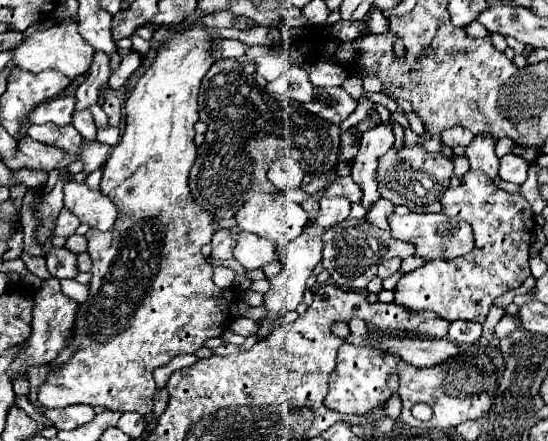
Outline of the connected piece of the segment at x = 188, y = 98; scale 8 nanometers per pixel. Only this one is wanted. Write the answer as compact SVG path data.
M192 24L186 26L184 30L178 30L176 34L172 34L158 50L152 66L140 76L140 80L136 82L134 90L130 92L130 98L126 100L124 108L126 108L126 130L120 138L120 142L112 148L112 154L108 158L108 162L104 164L104 176L102 176L102 184L100 190L102 194L106 194L118 208L118 218L112 226L112 230L108 232L98 232L98 230L90 230L86 232L86 240L88 240L88 254L92 256L92 286L90 286L90 294L84 306L80 306L80 312L76 314L76 322L74 322L74 338L78 342L78 352L70 358L68 364L60 366L60 368L52 368L52 374L48 378L48 382L44 382L40 386L38 392L38 402L44 408L64 408L70 404L88 404L88 406L104 406L108 410L122 410L122 412L138 412L142 416L150 414L154 408L152 396L156 392L156 384L152 378L154 368L168 364L174 356L178 354L192 354L198 348L202 348L202 344L208 338L216 338L220 336L226 326L232 322L230 316L230 306L232 302L236 302L236 290L222 290L212 282L212 266L204 262L204 256L200 254L200 248L204 244L208 244L212 240L214 234L214 222L212 216L208 212L204 212L204 208L200 208L190 194L188 188L188 174L190 168L196 160L196 146L194 146L194 124L198 122L198 92L200 92L200 84L204 74L210 70L210 66L214 64L214 56L212 56L212 46L214 46L214 34L204 26L204 24Z

